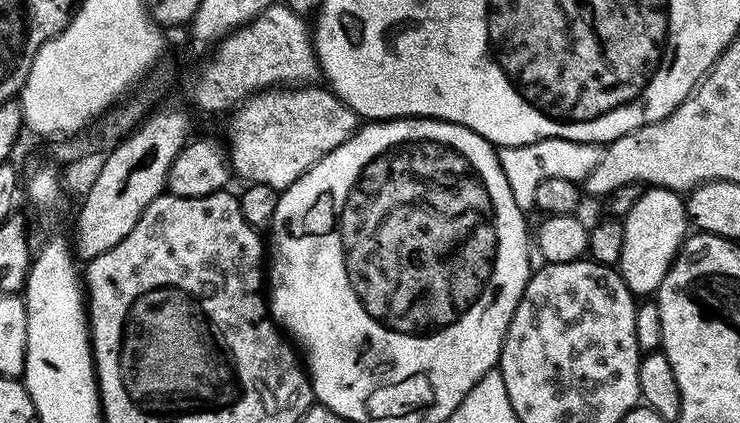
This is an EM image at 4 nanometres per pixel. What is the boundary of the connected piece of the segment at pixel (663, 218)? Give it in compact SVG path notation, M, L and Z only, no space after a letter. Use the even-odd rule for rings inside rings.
M649 187L642 194L642 198L634 202L634 210L630 210L622 217L622 223L624 237L622 238L622 258L618 265L619 274L631 290L633 297L651 297L648 296L651 292L652 295L659 293L662 278L666 278L677 252L689 235L690 221L685 197L668 188Z

